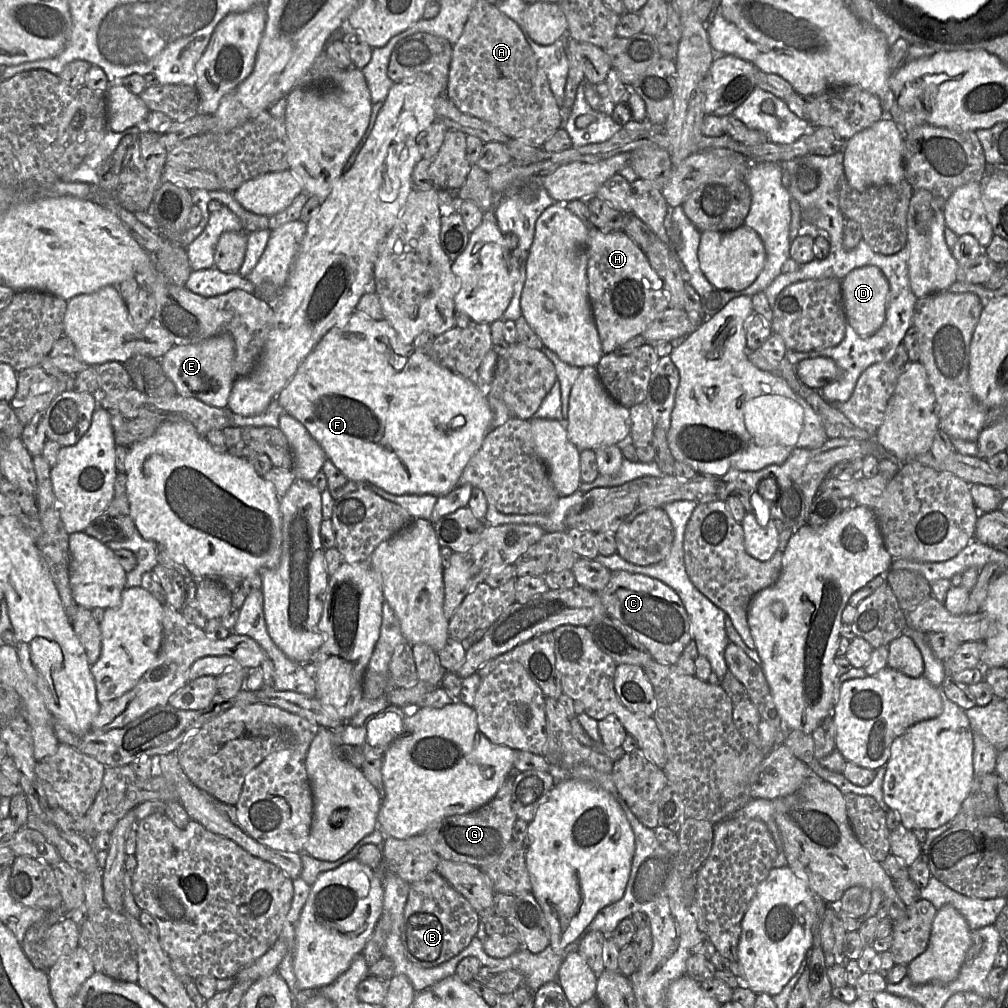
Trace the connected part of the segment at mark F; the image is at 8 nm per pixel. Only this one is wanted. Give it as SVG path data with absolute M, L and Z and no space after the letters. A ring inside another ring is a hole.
M357 311L343 323L332 327L318 342L306 359L300 364L297 372L277 396L284 411L305 426L310 435L323 448L327 459L350 480L363 485L375 485L395 495L445 496L457 487L457 482L473 455L480 449L486 435L491 429L493 413L487 396L490 387L482 391L473 378L465 378L446 367L435 363L429 355L419 351L413 344L401 341L393 326L385 319L374 320Z

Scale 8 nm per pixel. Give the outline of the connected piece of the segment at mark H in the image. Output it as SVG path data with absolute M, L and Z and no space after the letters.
M588 226L586 240L588 295L604 354L642 334L667 308L663 281L642 249L624 232L603 233Z

